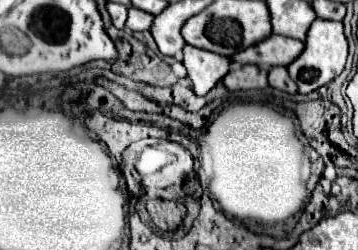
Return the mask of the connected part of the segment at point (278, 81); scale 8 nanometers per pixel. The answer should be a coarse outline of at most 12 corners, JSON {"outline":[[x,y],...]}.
{"outline":[[287,68],[269,70],[269,86],[287,94],[297,92]]}

